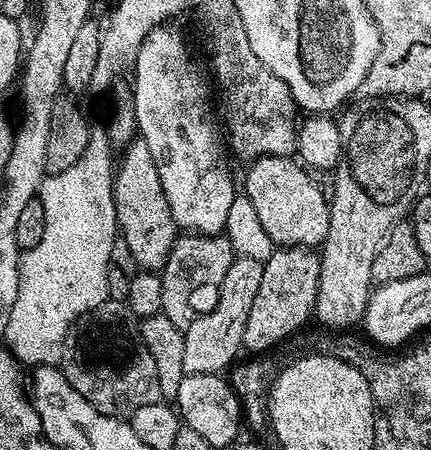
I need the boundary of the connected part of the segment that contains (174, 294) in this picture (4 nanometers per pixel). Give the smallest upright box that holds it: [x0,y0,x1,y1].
[160,234,233,331]

